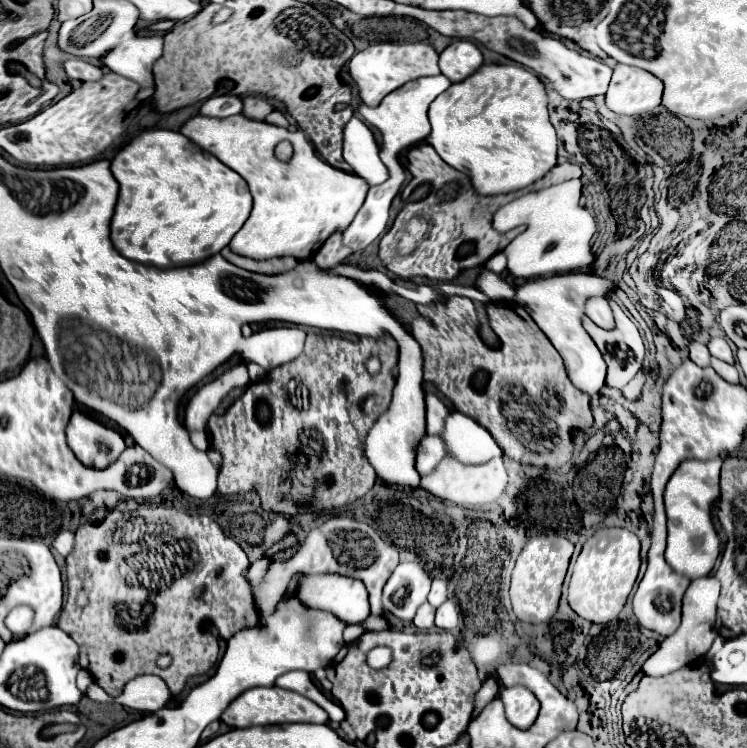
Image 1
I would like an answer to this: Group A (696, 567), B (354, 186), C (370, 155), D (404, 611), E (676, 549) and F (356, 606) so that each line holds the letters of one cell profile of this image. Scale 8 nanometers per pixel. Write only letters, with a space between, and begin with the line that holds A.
A E
B
C
D
F

